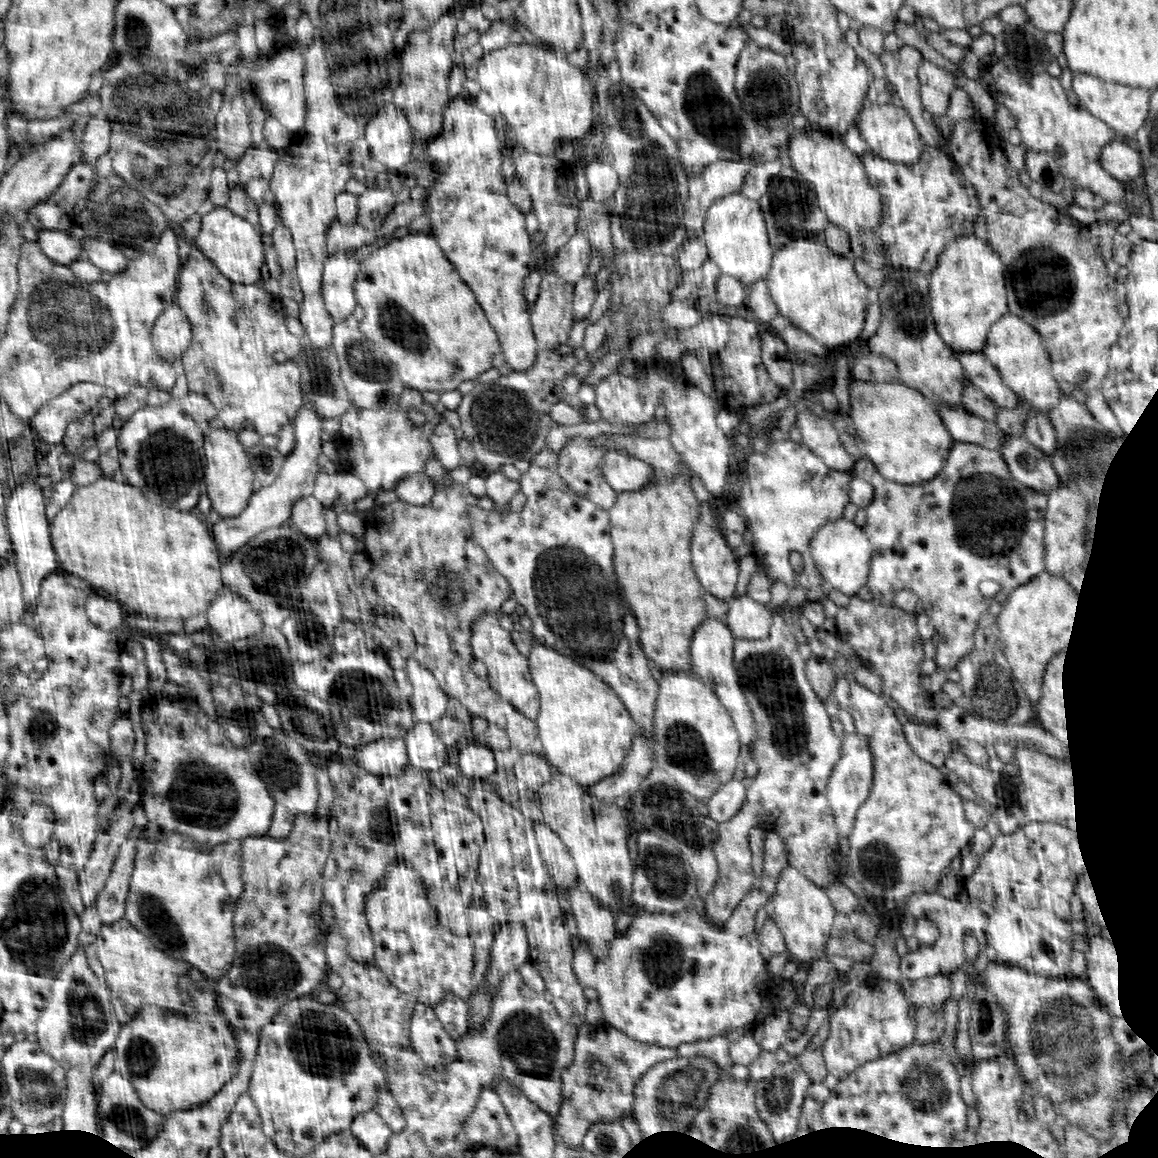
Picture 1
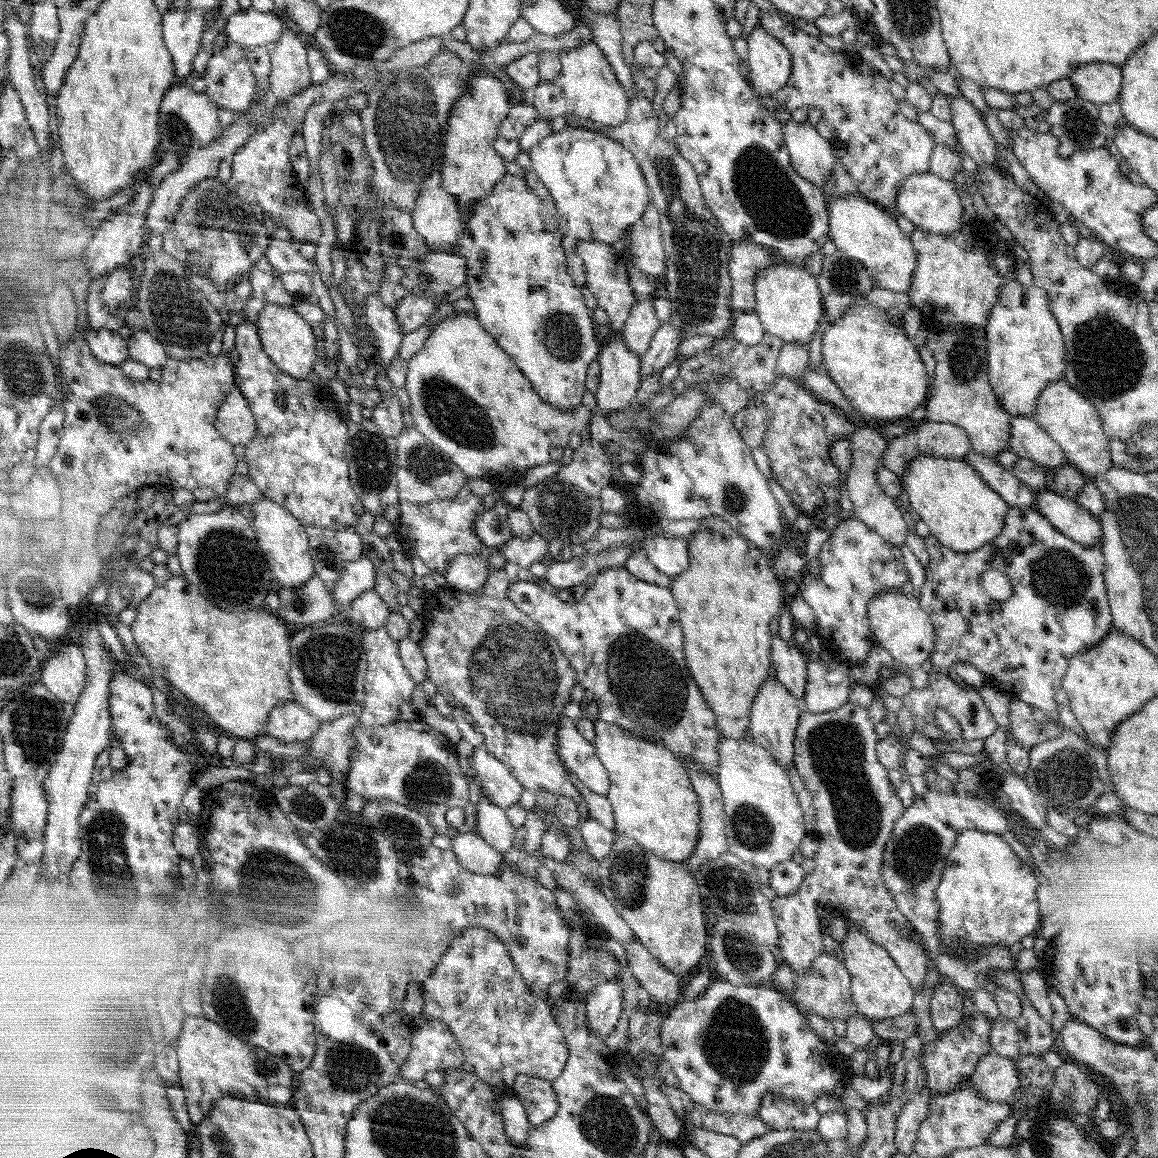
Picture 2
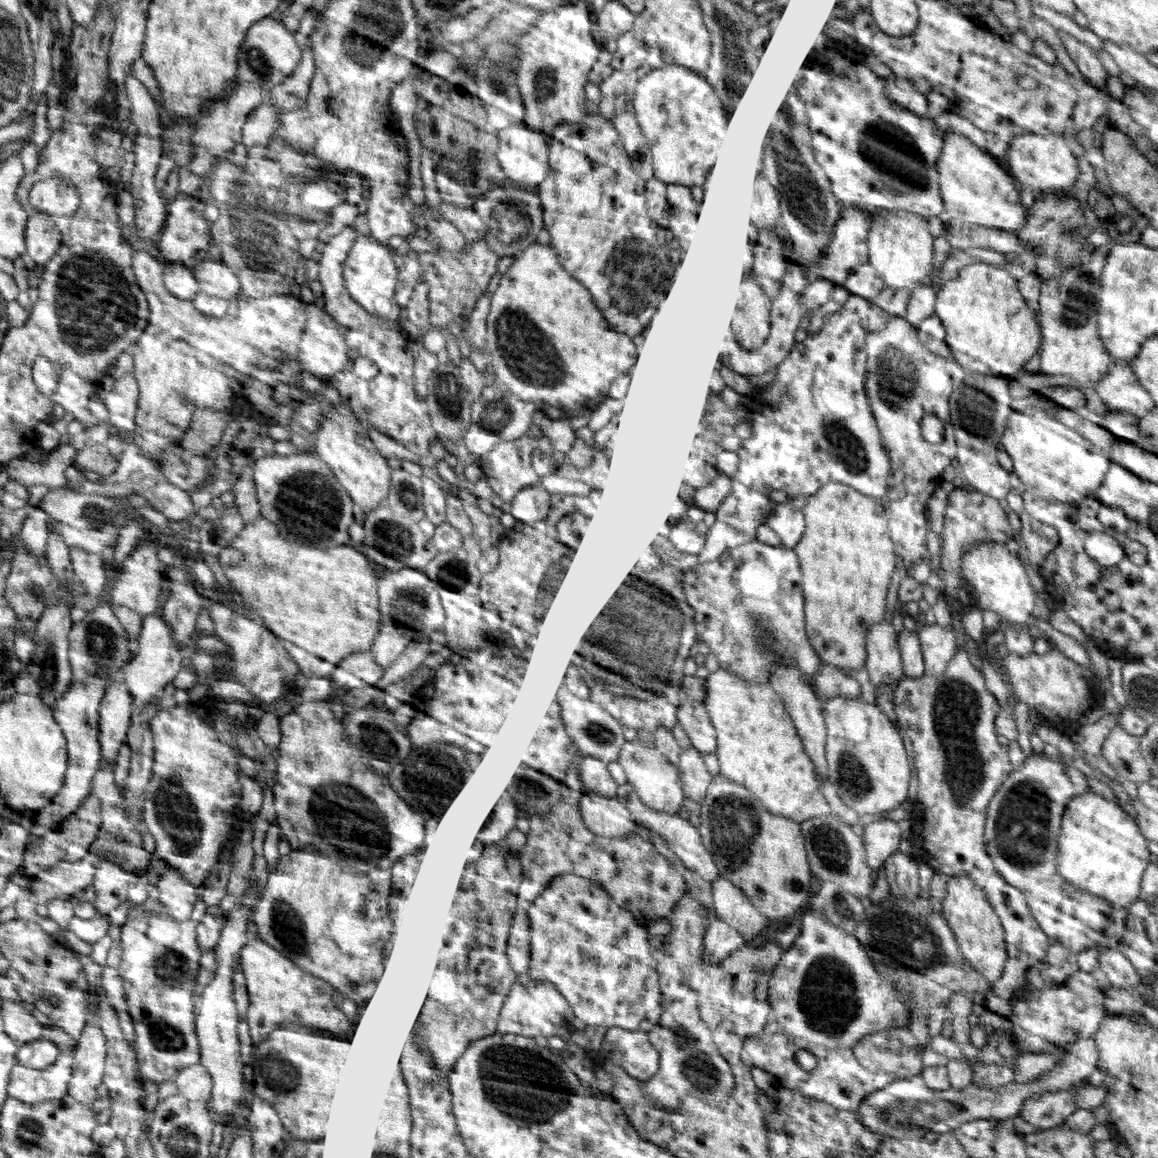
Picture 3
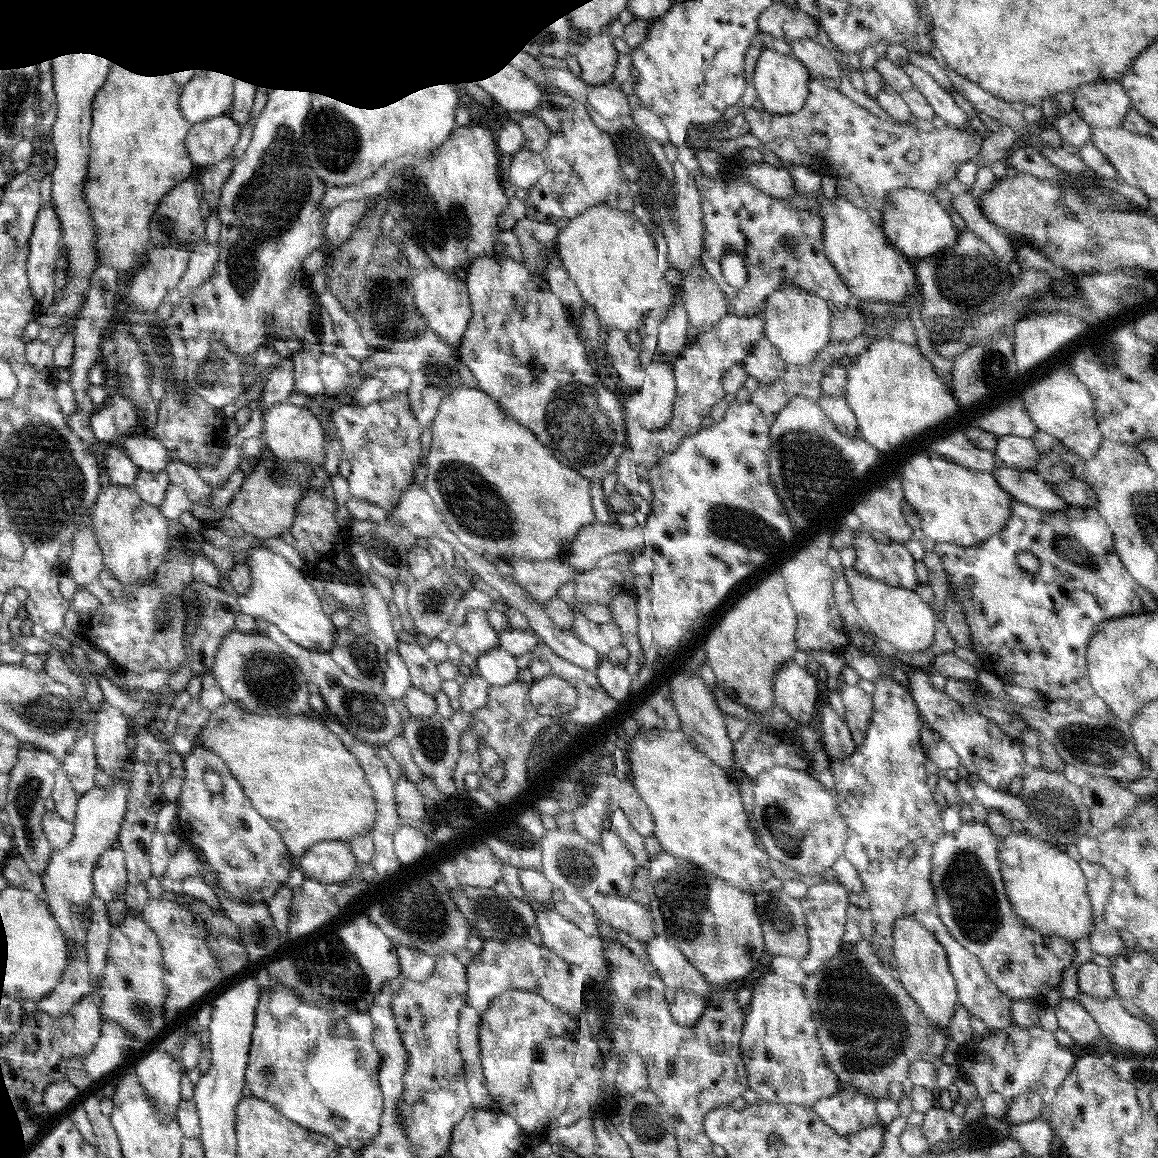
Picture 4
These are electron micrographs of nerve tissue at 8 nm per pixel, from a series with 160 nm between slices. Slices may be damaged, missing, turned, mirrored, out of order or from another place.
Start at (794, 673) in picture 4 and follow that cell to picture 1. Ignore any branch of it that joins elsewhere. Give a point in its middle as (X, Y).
(712, 646)

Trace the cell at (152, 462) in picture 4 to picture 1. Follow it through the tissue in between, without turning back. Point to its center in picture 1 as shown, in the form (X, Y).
(106, 257)

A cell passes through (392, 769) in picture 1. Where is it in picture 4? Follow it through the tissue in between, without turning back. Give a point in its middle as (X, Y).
(562, 936)

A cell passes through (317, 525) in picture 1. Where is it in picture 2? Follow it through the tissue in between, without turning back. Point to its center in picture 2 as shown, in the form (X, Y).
(368, 611)

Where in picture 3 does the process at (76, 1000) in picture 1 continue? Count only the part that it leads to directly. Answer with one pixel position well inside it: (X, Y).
(196, 1083)

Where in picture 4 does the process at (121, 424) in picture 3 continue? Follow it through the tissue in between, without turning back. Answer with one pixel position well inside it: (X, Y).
(86, 564)

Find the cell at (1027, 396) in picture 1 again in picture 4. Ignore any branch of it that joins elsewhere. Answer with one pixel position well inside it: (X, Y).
(1060, 404)

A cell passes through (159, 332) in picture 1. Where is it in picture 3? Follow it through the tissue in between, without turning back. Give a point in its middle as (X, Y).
(323, 346)

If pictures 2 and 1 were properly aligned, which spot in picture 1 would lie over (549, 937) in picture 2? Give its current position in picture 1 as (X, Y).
(474, 848)

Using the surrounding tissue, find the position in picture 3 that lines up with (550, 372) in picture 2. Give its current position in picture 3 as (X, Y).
(621, 310)

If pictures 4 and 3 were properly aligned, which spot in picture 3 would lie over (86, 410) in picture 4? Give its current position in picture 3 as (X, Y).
(147, 228)

